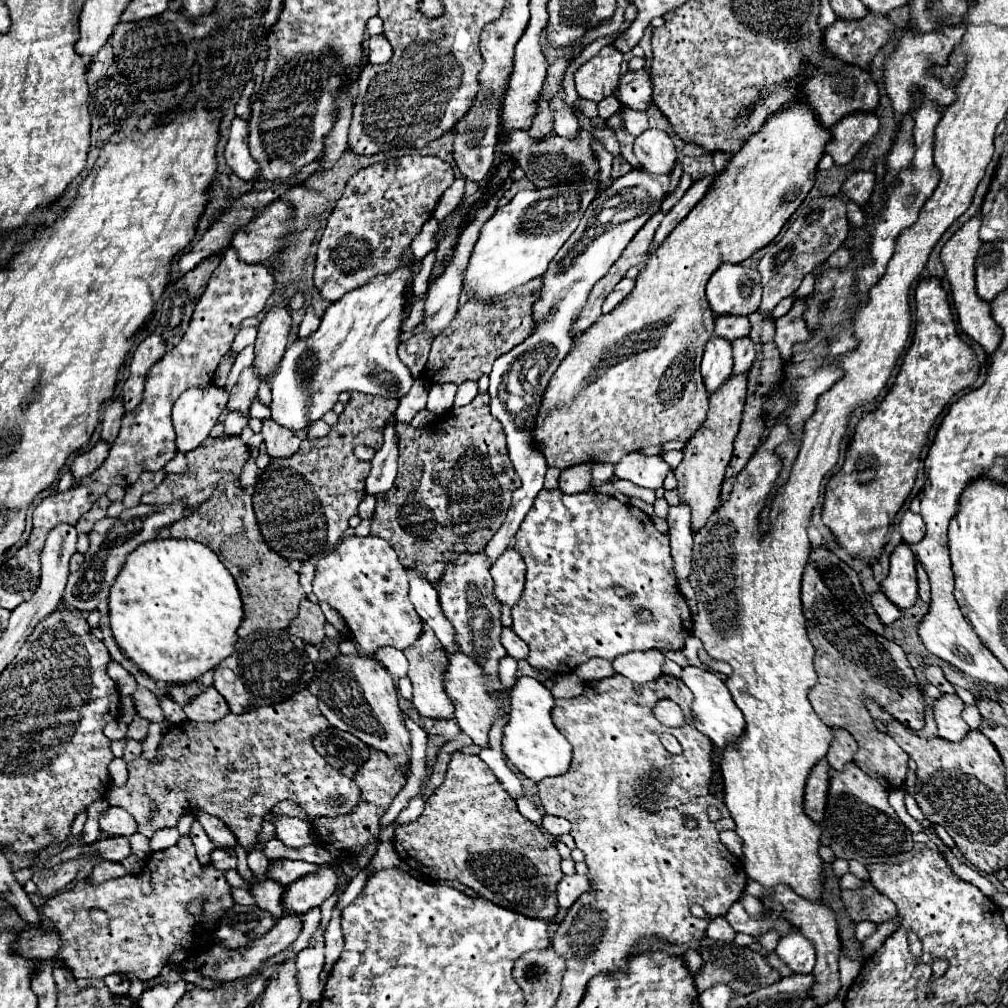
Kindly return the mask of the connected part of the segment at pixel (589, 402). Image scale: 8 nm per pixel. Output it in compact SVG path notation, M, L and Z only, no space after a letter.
M796 101L790 107L784 107L784 111L778 111L774 119L768 119L768 123L764 123L762 131L752 135L750 141L736 153L730 157L726 169L714 179L714 187L708 191L708 195L704 195L704 199L678 223L678 227L664 239L664 243L660 243L652 255L648 257L646 265L642 267L642 271L636 277L636 287L632 289L632 293L620 303L616 305L610 313L602 315L590 329L586 329L582 335L578 335L574 339L574 345L570 349L570 353L564 357L564 361L560 363L560 367L556 369L556 373L552 375L546 391L544 391L544 399L536 417L536 447L542 451L548 467L558 467L558 469L568 469L572 465L580 465L580 463L616 463L622 455L630 453L630 451L638 451L650 445L660 445L666 441L688 441L704 423L706 413L708 413L708 391L702 383L702 375L700 375L700 361L702 361L702 353L704 353L704 345L706 341L714 335L714 317L712 311L708 307L706 295L704 295L704 287L708 283L708 279L712 277L712 273L724 265L724 263L742 263L746 261L750 255L754 255L758 249L766 247L784 227L784 223L790 219L790 215L798 209L798 205L804 201L804 197L808 195L808 191L814 187L814 175L816 175L816 165L820 161L820 155L824 153L824 145L830 141L830 131L820 127L818 119L812 115L812 109L802 103Z

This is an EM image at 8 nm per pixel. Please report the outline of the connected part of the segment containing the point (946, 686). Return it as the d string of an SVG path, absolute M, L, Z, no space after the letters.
M926 667L926 679L928 679L928 683L932 683L932 685L936 685L942 693L954 693L954 687L952 687L952 683L944 677L944 673L942 673L942 669L940 667Z

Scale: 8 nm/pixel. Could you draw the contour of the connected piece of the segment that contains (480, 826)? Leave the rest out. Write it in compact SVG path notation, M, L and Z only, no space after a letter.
M462 751L452 755L442 787L438 787L434 795L426 799L424 811L414 823L396 829L394 847L408 867L424 871L428 877L442 881L458 879L462 885L474 889L480 897L504 909L544 921L552 921L558 915L560 905L556 901L556 887L564 877L560 869L560 853L554 841L550 841L538 825L528 821L516 809L514 799L478 755L464 755Z

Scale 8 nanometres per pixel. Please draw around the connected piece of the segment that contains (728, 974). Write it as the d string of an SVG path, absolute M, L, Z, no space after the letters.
M710 941L710 947L706 951L704 969L702 969L702 973L698 973L694 977L698 993L702 993L704 989L708 989L716 983L726 983L732 987L732 991L752 993L758 987L768 987L772 983L778 983L780 979L782 979L780 973L766 963L766 959L760 951L750 949L750 947L738 947L734 943L724 943L724 941Z

